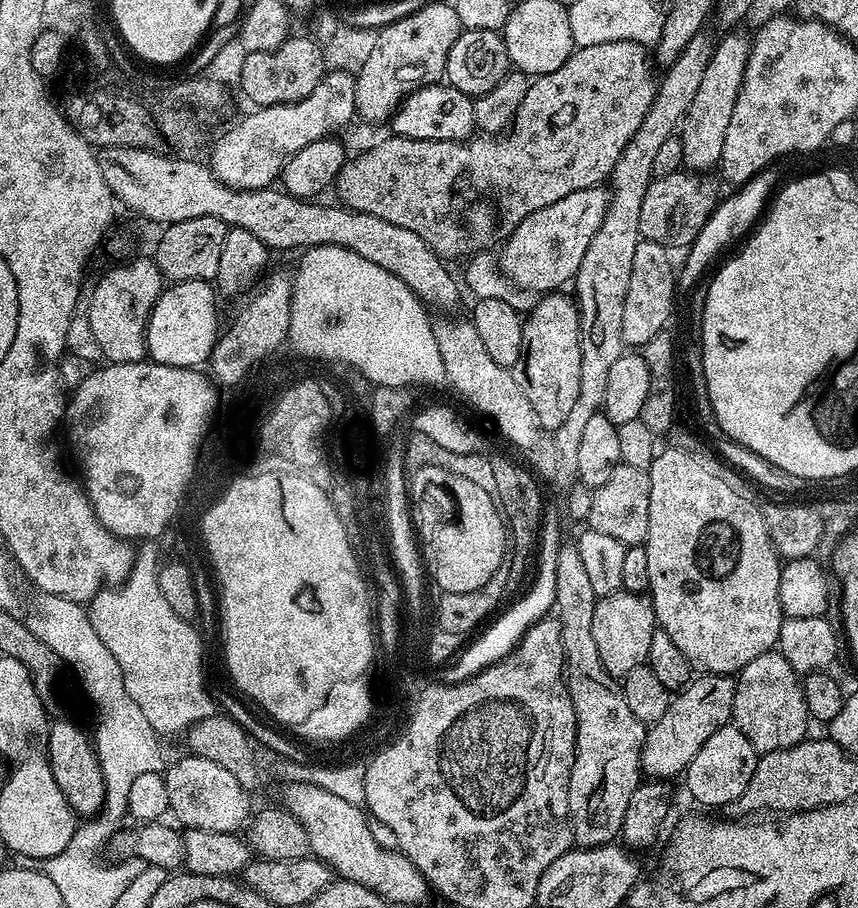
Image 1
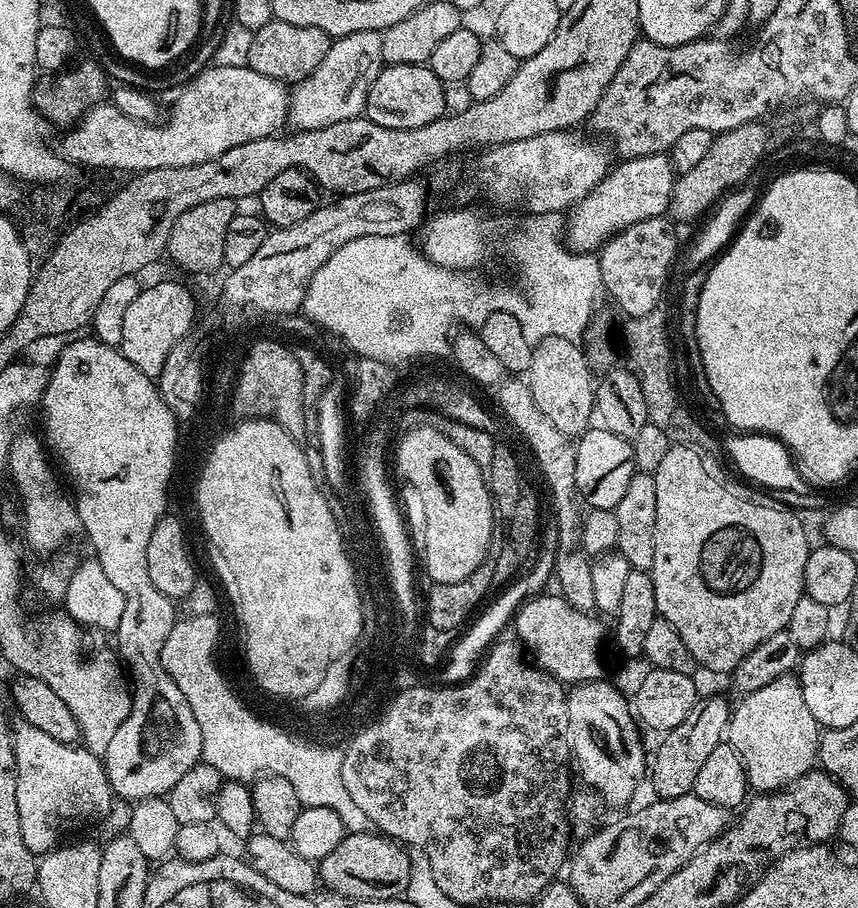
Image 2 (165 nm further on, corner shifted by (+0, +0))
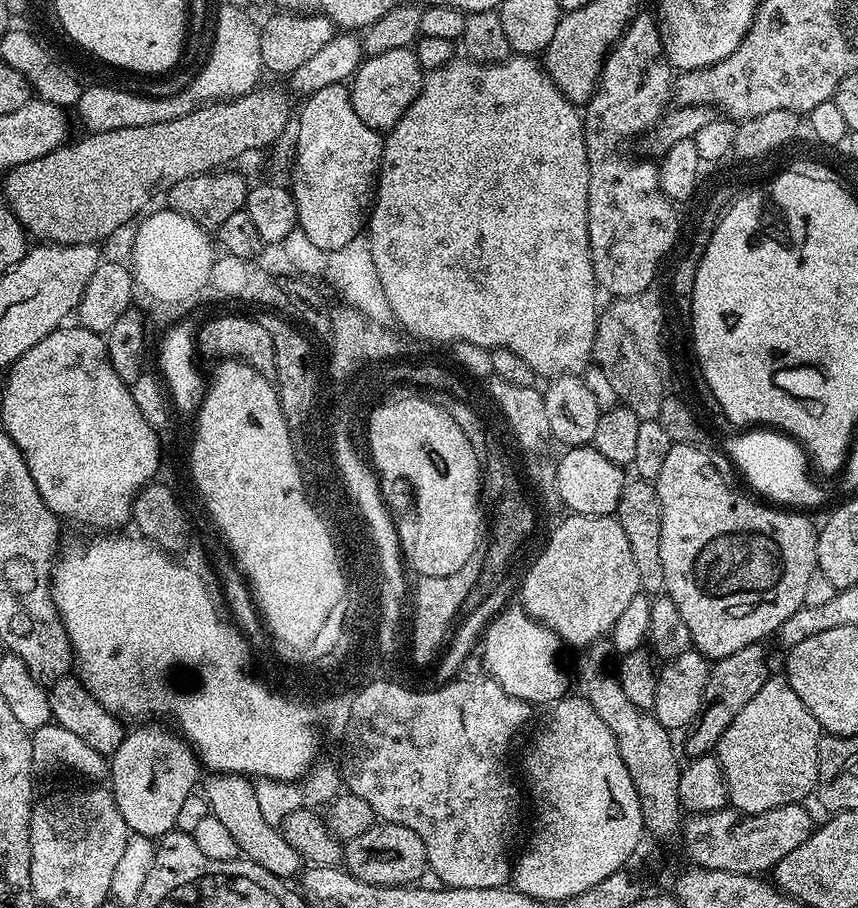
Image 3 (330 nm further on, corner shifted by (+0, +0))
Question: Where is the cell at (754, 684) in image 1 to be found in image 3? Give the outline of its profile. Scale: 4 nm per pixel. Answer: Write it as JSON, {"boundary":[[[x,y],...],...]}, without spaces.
{"boundary":[[[773,675],[738,710],[726,734],[716,743],[714,755],[722,766],[728,787],[728,803],[738,812],[760,816],[778,806],[798,804],[813,795],[820,765],[820,723],[806,710],[783,675]]]}

